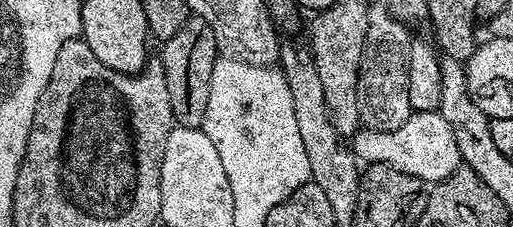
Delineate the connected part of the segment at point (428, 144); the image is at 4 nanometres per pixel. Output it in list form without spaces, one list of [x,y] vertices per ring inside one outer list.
[[[438,110],[433,112],[412,112],[409,119],[393,131],[377,131],[360,128],[351,138],[351,150],[356,160],[365,165],[387,165],[396,167],[407,175],[421,179],[432,185],[448,178],[462,166],[457,139]]]

